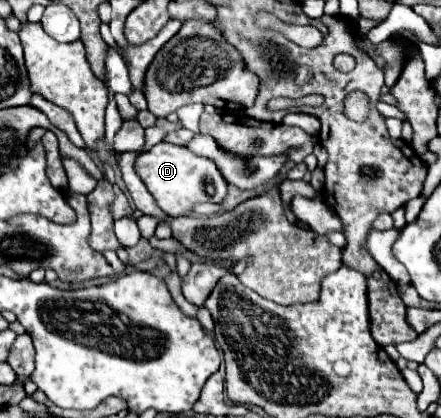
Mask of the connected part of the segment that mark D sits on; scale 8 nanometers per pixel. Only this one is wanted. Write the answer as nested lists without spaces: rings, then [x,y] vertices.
[[[161,142],[137,158],[135,170],[157,200],[159,208],[169,216],[183,216],[191,212],[193,204],[221,202],[227,194],[227,182],[223,180],[215,162],[209,162],[209,158],[205,156],[193,154],[185,146]]]

